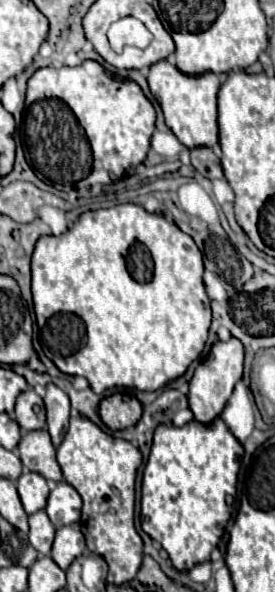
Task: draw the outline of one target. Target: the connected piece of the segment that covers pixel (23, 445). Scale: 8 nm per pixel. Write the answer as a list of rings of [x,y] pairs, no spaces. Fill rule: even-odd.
[[[45,429],[23,433],[17,445],[19,459],[31,471],[43,475],[47,481],[61,481],[61,467],[55,459],[55,447]]]

